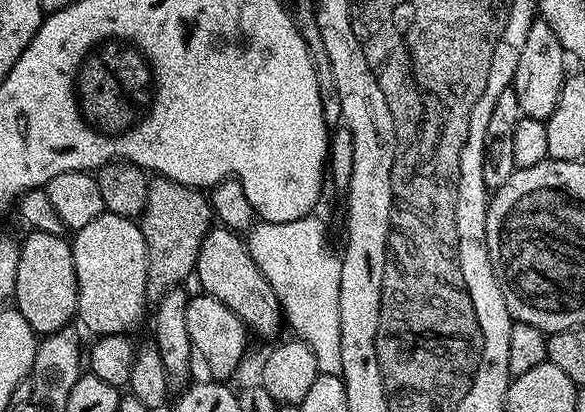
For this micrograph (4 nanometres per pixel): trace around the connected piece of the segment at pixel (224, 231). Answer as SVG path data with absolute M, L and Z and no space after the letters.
M213 227L208 230L206 239L202 239L202 247L198 251L195 280L200 280L199 288L209 293L218 303L226 303L238 319L253 334L260 337L272 337L282 329L282 310L278 295L274 295L274 287L258 271L258 263L248 253L248 246L235 232L225 227Z

